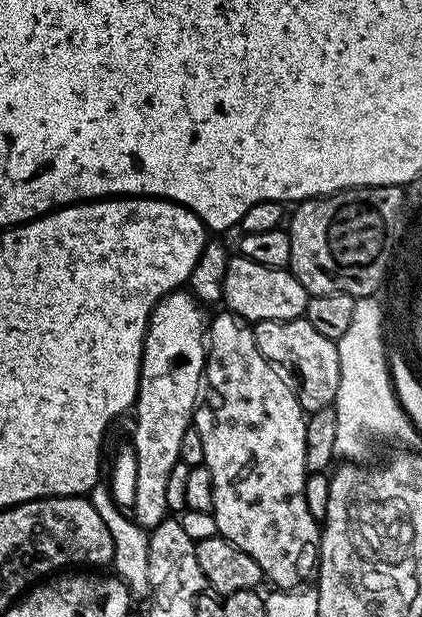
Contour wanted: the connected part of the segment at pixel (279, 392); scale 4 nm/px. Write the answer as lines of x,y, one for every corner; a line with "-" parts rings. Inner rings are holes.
221,311
217,318
212,318
211,324
207,329
207,360
205,363
205,376
203,378
203,388
199,394
199,404
193,414
192,424
199,433
199,437
203,443
203,455
205,456
204,465
211,471
211,479
213,480
213,490
215,491
215,503
211,520
217,524
216,532
227,538
231,544
242,549
247,555
251,555
251,559
255,559
255,563
259,563
262,574
266,578
269,577
274,581
276,588
281,591
292,591
300,589
306,583
314,580
315,574
319,568
319,558
321,555
321,535
322,526
311,515
311,511
307,507
307,499
305,498
305,478
307,470
305,467
305,422
307,414
302,409
294,386
284,381
286,378
275,368
273,362
269,361
259,351
259,347
253,338
253,331
250,322
244,317
239,317
235,313

